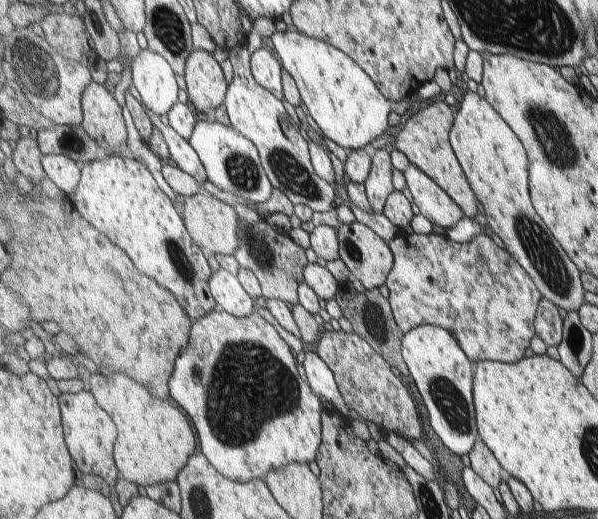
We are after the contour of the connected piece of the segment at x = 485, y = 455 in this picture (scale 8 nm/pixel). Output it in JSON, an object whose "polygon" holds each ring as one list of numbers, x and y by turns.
{"polygon":[[480,438,475,444,474,450,469,454,472,468,492,488,499,488,500,483,506,480,504,468,490,447]]}

